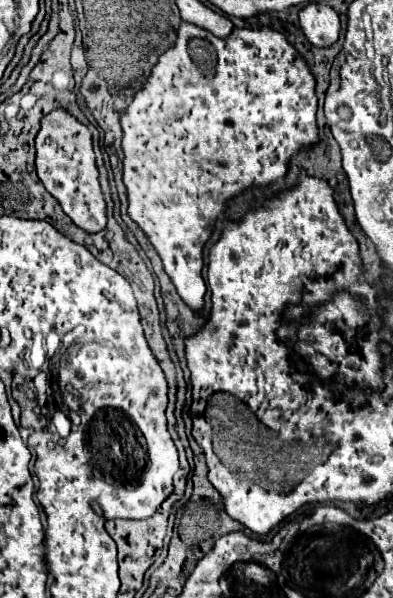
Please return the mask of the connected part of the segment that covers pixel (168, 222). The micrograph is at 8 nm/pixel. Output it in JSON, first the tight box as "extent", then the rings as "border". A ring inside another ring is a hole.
{"extent":[120,22,318,314],"border":[[[180,22],[176,30],[176,42],[172,48],[168,48],[152,68],[150,76],[146,78],[142,90],[134,92],[134,100],[130,106],[122,112],[120,116],[120,126],[122,126],[122,150],[124,150],[124,164],[122,164],[122,178],[124,186],[128,192],[128,216],[130,220],[146,234],[154,250],[158,252],[164,272],[170,276],[172,284],[176,286],[176,292],[180,298],[196,312],[202,314],[204,308],[204,278],[202,278],[202,268],[204,268],[204,244],[208,242],[210,234],[218,221],[223,217],[225,202],[228,198],[234,198],[242,194],[246,188],[252,186],[268,186],[274,180],[280,180],[286,176],[290,160],[302,150],[302,148],[312,148],[318,142],[318,126],[316,126],[316,108],[318,108],[318,98],[314,90],[316,82],[314,76],[304,62],[304,58],[298,54],[298,50],[284,38],[284,34],[262,26],[262,28],[234,28],[234,32],[226,38],[216,38],[208,30],[194,26],[190,22]]]}

